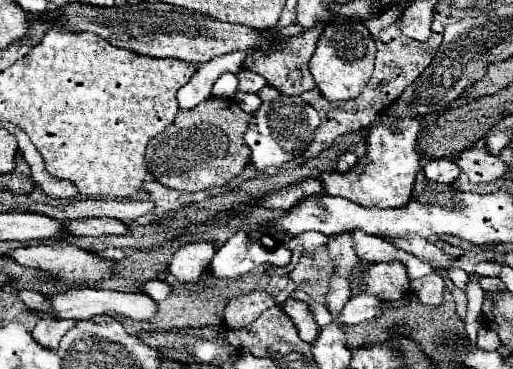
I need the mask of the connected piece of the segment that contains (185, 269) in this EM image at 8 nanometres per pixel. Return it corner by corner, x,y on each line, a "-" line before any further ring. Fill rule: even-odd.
192,242
182,246
170,260
168,270
182,282
194,282
208,268
210,260
216,254
214,242

